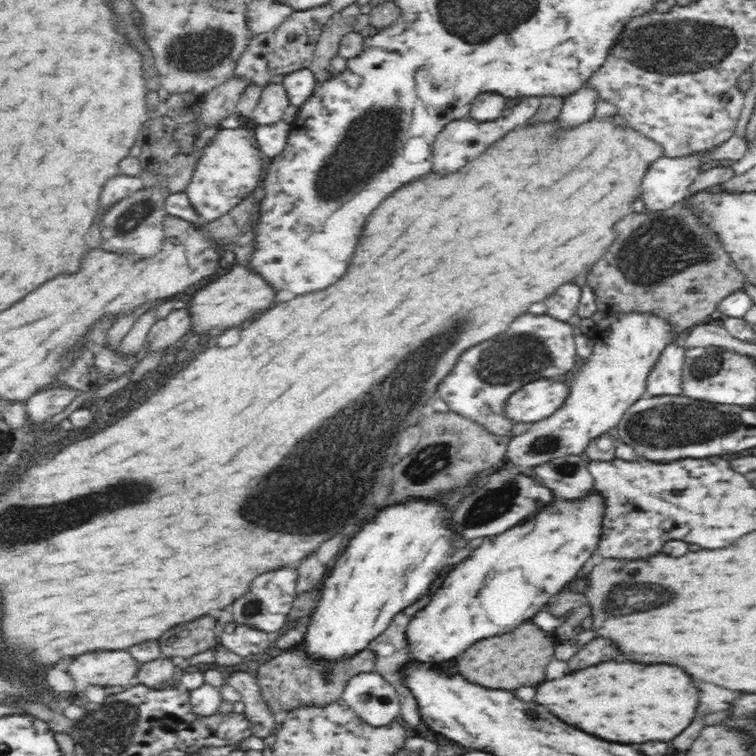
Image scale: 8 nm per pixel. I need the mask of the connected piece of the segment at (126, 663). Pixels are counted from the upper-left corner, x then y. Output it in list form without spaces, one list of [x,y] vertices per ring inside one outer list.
[[[128,651],[90,652],[78,656],[66,670],[72,678],[70,694],[84,695],[88,686],[120,686],[130,683],[136,676],[138,662],[135,662]]]

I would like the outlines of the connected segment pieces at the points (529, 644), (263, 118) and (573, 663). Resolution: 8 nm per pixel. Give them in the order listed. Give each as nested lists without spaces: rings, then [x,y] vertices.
[[[528,621],[522,622],[514,632],[476,642],[474,646],[470,646],[470,650],[466,650],[456,660],[455,666],[466,680],[480,684],[484,688],[492,688],[492,690],[516,688],[520,684],[534,684],[544,680],[544,670],[548,662],[552,662],[554,644],[556,644],[552,640],[554,640],[552,636],[546,634],[537,625]]]
[[[269,83],[262,87],[262,94],[255,106],[250,119],[255,127],[270,126],[282,121],[284,110],[288,108],[289,100],[281,83]]]
[[[596,638],[596,640],[588,642],[588,644],[568,662],[568,666],[570,666],[570,672],[574,672],[574,670],[592,666],[592,664],[598,664],[598,662],[606,662],[606,660],[618,658],[618,656],[622,656],[622,650],[616,646],[614,640]]]

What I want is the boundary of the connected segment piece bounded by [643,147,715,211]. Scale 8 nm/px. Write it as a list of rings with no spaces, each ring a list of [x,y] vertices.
[[[715,147],[692,152],[680,158],[664,157],[654,162],[650,167],[646,178],[644,178],[643,202],[645,208],[652,211],[668,210],[672,204],[684,199],[687,195],[687,189],[694,184],[695,178],[702,172],[702,166],[706,166],[712,160],[712,153]]]

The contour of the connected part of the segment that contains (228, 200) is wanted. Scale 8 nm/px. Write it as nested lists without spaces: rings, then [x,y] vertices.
[[[253,128],[218,129],[214,132],[213,143],[203,150],[197,172],[185,193],[190,197],[195,211],[210,223],[242,202],[244,196],[262,183],[266,161]]]

